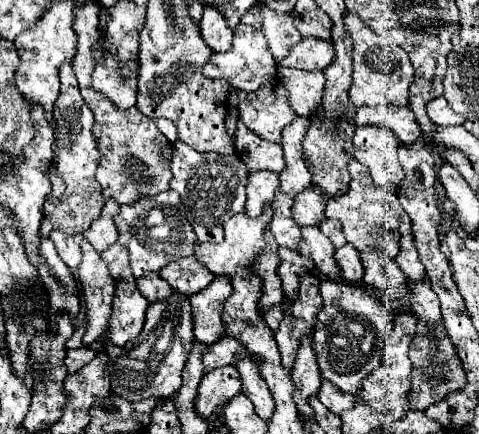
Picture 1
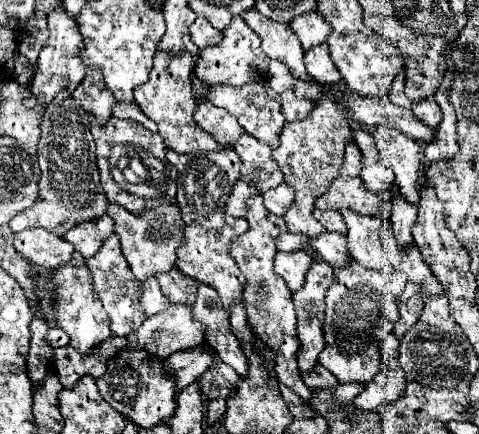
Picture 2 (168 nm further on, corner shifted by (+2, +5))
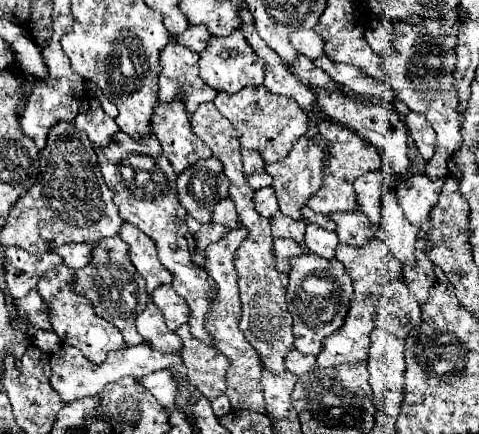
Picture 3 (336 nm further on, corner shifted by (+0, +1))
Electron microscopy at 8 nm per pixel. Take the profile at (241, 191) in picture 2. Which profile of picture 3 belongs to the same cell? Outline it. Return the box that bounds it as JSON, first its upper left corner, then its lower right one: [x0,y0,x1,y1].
[212,198,240,228]

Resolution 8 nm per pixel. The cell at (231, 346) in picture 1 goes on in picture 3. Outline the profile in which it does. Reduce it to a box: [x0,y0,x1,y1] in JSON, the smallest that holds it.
[140,370,178,408]

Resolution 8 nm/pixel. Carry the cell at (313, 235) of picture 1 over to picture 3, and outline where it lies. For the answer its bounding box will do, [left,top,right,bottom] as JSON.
[266,122,328,220]

